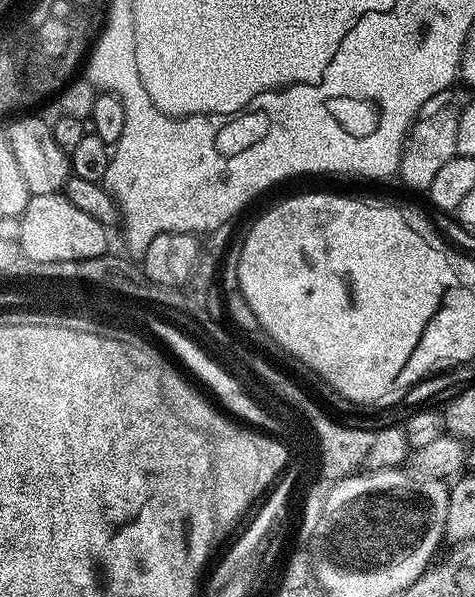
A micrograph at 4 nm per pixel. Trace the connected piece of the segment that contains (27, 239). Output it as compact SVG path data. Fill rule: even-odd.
M59 192L32 195L20 219L18 242L33 262L62 262L70 259L97 258L106 253L108 229L97 218L89 218L85 210L73 206L66 194Z

